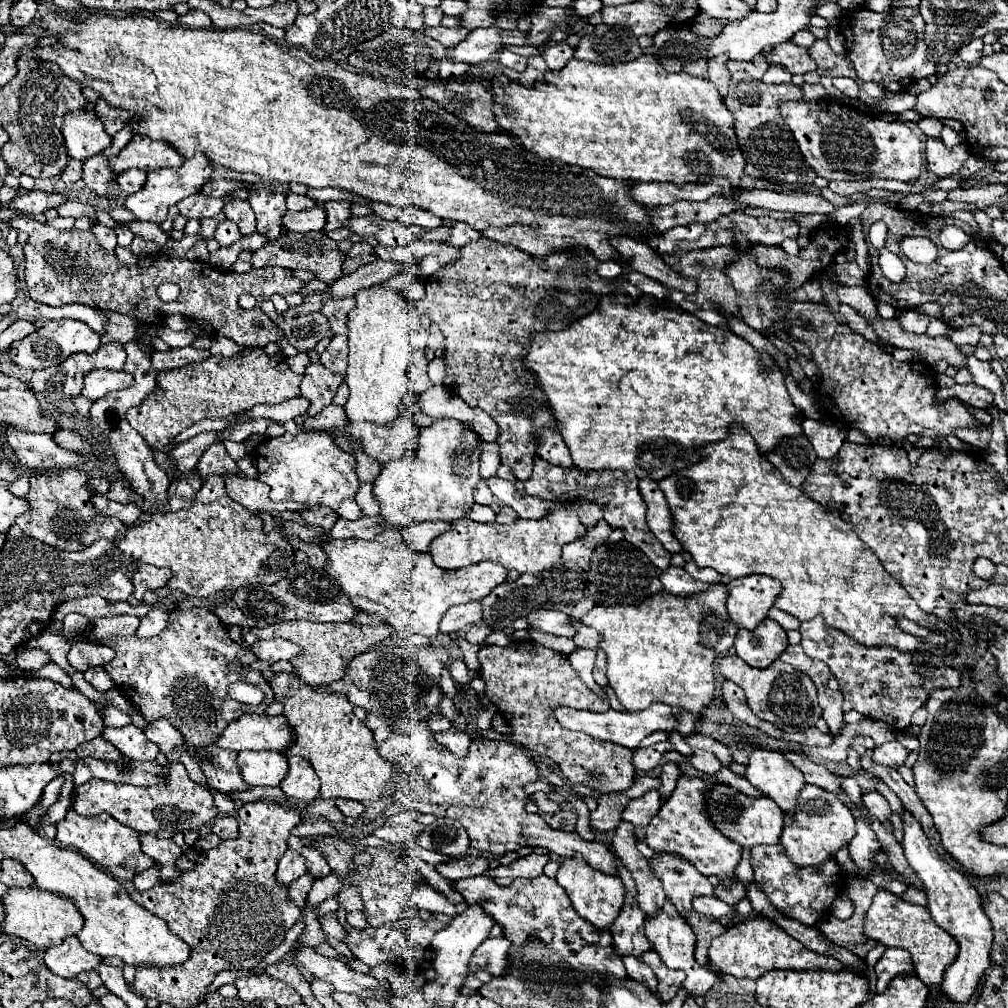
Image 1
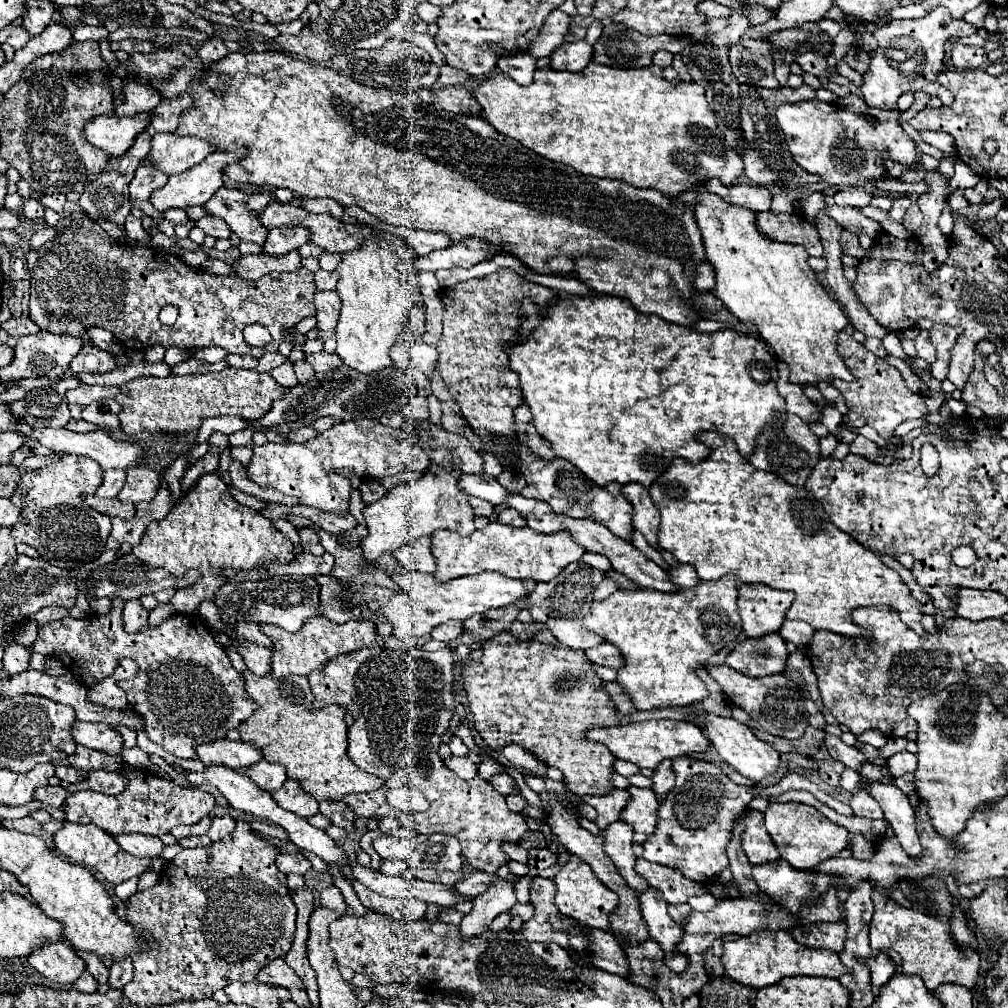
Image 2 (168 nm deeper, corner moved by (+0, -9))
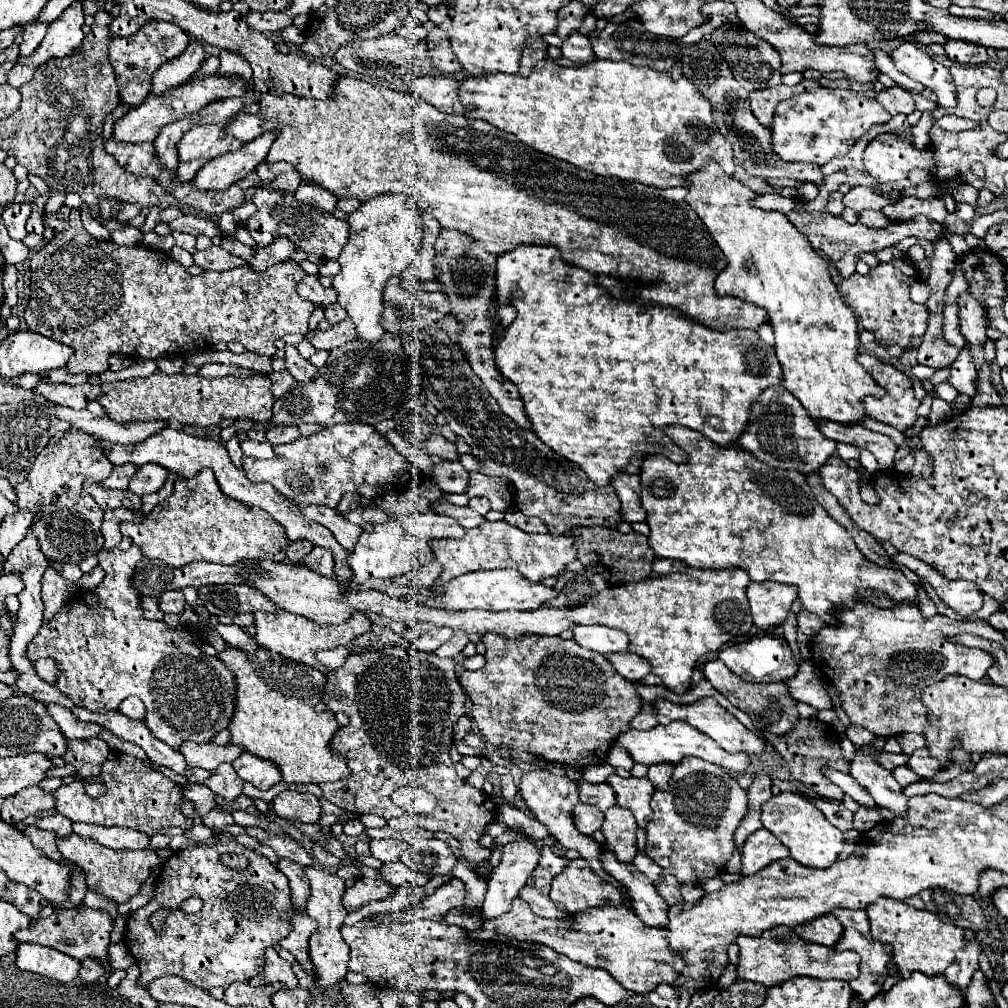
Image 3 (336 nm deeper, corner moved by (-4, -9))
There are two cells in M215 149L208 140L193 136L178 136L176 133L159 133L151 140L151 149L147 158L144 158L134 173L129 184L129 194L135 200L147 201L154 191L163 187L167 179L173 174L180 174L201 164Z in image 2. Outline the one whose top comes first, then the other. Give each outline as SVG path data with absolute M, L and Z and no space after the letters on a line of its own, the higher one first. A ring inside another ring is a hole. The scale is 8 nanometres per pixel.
M159 133L151 140L147 161L170 177L201 164L214 151L212 144L202 138Z
M144 158L134 173L134 178L129 184L129 194L135 200L147 201L154 191L166 184L168 175L159 171Z

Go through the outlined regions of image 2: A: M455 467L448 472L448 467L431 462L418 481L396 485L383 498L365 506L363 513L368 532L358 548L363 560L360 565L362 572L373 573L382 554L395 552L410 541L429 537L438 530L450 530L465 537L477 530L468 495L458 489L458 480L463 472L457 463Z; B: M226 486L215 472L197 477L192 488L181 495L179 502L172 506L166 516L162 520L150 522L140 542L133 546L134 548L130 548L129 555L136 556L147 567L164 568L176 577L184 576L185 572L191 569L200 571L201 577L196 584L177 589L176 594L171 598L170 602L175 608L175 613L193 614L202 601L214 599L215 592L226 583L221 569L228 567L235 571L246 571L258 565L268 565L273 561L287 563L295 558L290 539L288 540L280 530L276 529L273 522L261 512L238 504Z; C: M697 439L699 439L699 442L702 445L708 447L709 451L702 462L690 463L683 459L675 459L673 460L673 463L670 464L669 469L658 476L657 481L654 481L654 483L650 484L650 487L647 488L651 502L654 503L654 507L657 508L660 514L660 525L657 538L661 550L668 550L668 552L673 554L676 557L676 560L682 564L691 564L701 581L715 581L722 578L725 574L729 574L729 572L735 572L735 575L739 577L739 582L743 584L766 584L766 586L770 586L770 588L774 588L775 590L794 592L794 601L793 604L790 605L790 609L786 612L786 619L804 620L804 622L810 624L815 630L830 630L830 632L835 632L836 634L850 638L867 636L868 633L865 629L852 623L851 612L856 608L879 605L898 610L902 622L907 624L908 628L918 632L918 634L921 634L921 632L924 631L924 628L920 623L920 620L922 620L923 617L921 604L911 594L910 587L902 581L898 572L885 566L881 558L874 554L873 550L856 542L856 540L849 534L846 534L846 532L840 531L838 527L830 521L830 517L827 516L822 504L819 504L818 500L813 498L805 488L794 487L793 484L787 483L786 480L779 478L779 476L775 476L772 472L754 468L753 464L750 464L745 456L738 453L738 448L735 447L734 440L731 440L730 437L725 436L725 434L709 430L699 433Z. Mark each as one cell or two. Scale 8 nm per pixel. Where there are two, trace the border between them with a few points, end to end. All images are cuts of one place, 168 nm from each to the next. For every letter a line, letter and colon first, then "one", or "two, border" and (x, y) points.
A: one
B: one
C: one

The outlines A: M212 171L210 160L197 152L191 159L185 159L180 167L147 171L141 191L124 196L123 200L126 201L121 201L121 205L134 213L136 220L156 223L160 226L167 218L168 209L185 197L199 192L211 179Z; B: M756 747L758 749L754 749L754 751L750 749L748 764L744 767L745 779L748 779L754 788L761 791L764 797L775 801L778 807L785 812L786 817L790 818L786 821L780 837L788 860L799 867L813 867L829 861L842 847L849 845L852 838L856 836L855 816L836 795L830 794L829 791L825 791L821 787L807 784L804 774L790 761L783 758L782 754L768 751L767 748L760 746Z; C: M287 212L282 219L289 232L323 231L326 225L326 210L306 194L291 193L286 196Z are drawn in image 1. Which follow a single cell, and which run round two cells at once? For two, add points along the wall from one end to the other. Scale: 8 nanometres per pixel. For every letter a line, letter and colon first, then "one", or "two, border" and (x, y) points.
A: one
B: two, border (807, 784), (801, 789), (792, 815), (789, 817)
C: two, border (316, 205), (314, 204), (300, 210), (287, 210)

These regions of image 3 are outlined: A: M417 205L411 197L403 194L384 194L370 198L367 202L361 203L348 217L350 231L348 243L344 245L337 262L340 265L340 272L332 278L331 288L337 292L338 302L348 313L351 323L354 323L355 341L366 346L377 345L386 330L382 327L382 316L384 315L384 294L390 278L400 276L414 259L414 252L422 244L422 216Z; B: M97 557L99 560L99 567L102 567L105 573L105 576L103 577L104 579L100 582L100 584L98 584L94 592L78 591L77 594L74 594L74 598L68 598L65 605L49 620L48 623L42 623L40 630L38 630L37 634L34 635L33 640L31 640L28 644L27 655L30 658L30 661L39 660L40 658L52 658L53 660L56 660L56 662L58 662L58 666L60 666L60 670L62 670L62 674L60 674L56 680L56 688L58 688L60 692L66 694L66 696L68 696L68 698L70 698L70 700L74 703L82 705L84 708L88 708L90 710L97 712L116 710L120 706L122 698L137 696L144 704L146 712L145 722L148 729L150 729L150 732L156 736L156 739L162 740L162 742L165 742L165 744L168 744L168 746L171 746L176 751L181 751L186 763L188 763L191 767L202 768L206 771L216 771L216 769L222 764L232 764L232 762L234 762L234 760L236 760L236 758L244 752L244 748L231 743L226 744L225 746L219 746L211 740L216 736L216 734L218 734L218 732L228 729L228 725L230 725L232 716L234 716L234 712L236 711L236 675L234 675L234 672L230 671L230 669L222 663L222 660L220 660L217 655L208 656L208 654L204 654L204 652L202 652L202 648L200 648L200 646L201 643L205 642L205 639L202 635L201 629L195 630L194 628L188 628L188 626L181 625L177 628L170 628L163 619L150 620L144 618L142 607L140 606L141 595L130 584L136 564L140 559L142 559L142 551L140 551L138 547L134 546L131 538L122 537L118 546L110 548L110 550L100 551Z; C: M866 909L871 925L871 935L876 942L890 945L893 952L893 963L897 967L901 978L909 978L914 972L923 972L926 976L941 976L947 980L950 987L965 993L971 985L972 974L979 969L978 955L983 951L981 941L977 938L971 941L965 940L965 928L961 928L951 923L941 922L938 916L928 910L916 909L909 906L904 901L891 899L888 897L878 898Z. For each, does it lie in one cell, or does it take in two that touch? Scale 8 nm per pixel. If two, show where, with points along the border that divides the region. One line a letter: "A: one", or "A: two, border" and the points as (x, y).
A: one
B: two, border (210, 741), (185, 741), (179, 747), (179, 750)
C: two, border (965, 940), (965, 947), (956, 954), (956, 958), (942, 972), (943, 974)

